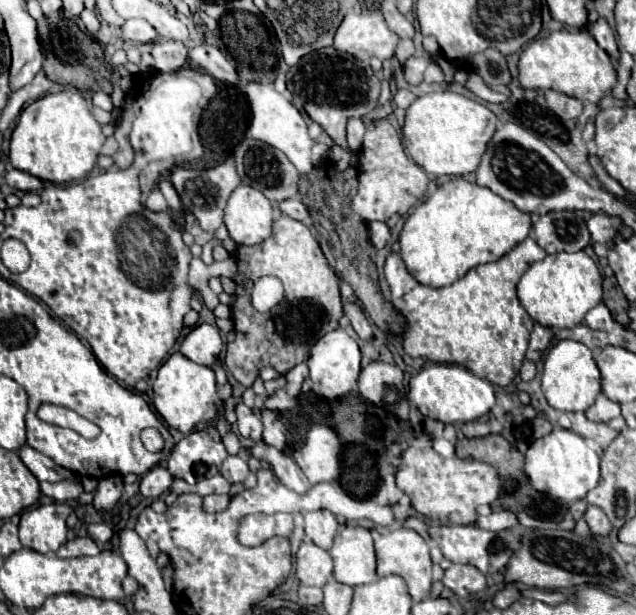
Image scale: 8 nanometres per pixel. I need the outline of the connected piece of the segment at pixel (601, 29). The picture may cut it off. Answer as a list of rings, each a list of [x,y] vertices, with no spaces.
[[[598,18],[594,24],[590,24],[590,34],[596,38],[598,46],[608,52],[608,56],[612,60],[618,58],[618,46],[616,46],[614,32],[612,32],[612,28],[608,26],[608,22],[604,18]]]

